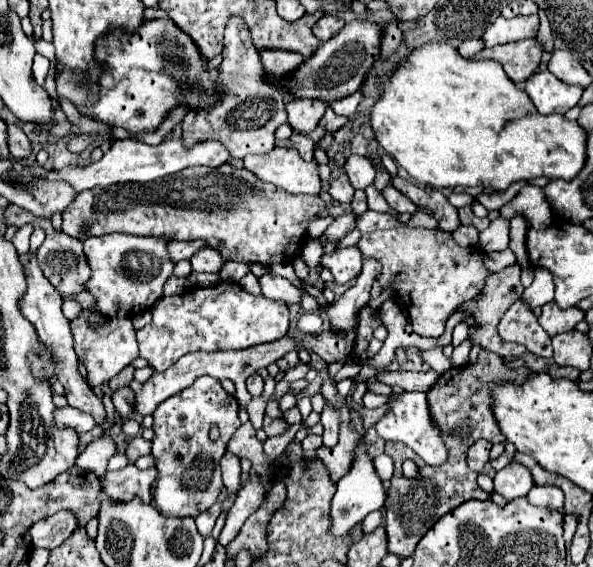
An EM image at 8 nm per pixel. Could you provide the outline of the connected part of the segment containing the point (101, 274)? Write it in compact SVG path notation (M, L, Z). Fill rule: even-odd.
M106 234L106 236L92 236L92 238L86 238L86 240L84 240L84 252L86 252L86 258L88 258L88 264L90 264L90 270L92 270L92 278L88 280L86 290L88 290L90 294L96 296L96 306L90 308L90 310L82 310L80 316L78 316L76 320L70 322L70 326L72 326L72 334L74 334L74 350L76 350L78 358L84 362L84 366L86 366L86 370L88 370L88 376L86 376L88 386L94 388L94 386L100 386L102 382L108 382L108 380L110 380L112 376L116 376L124 366L128 366L134 358L138 358L138 344L136 344L136 330L134 330L134 326L132 326L132 316L136 316L138 312L148 310L156 300L162 298L162 286L164 286L164 282L172 276L172 272L174 272L174 262L168 258L168 240L166 240L166 238L154 238L154 236L132 236L132 234ZM92 310L98 310L98 312L106 318L106 324L100 326L98 330L92 330L92 328L88 326L88 322L86 322L86 318L90 316Z

